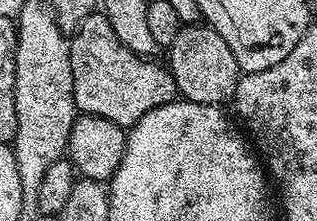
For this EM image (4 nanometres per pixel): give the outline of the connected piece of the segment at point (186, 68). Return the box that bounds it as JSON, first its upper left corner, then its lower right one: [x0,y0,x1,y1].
[168,23,240,107]

